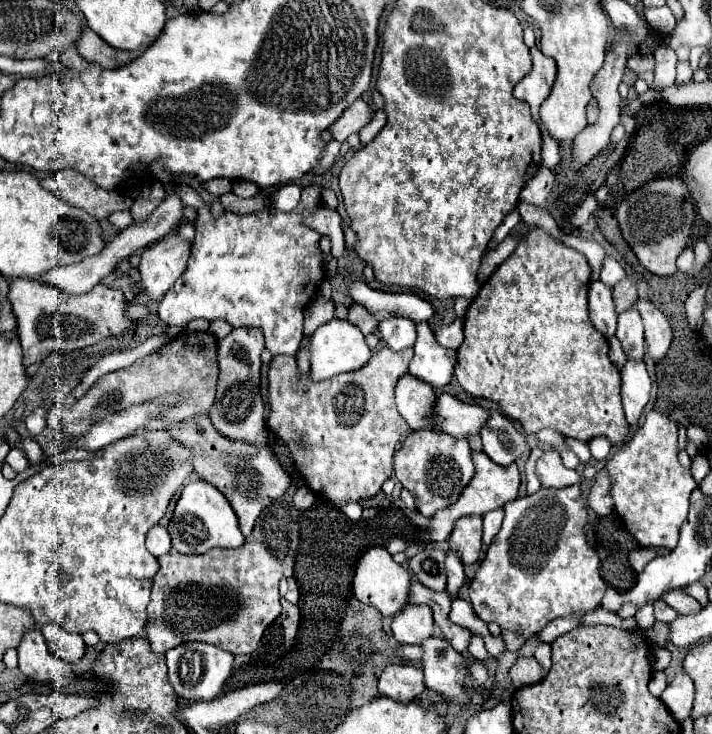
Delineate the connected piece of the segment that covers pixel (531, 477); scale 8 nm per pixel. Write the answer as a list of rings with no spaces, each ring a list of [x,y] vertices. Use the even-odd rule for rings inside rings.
[[[529,459],[527,465],[525,465],[525,471],[527,471],[527,493],[535,493],[535,491],[541,489],[541,483],[537,481],[535,469],[531,469],[531,467],[535,467],[535,461],[533,459]]]

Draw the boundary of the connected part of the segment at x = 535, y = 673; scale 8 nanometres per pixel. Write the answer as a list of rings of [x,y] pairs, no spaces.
[[[519,657],[517,663],[511,667],[509,675],[515,687],[525,687],[525,685],[539,683],[543,677],[543,671],[541,671],[541,665],[535,661],[535,657]]]

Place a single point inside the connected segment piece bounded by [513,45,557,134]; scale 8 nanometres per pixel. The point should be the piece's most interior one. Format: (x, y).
(535, 88)

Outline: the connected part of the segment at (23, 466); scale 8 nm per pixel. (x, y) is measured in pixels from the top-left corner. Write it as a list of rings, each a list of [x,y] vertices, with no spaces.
[[[13,447],[13,449],[9,451],[9,455],[7,455],[5,461],[7,461],[17,473],[23,473],[23,471],[29,469],[29,459],[27,459],[27,455],[25,455],[21,449],[17,449],[17,447]]]

